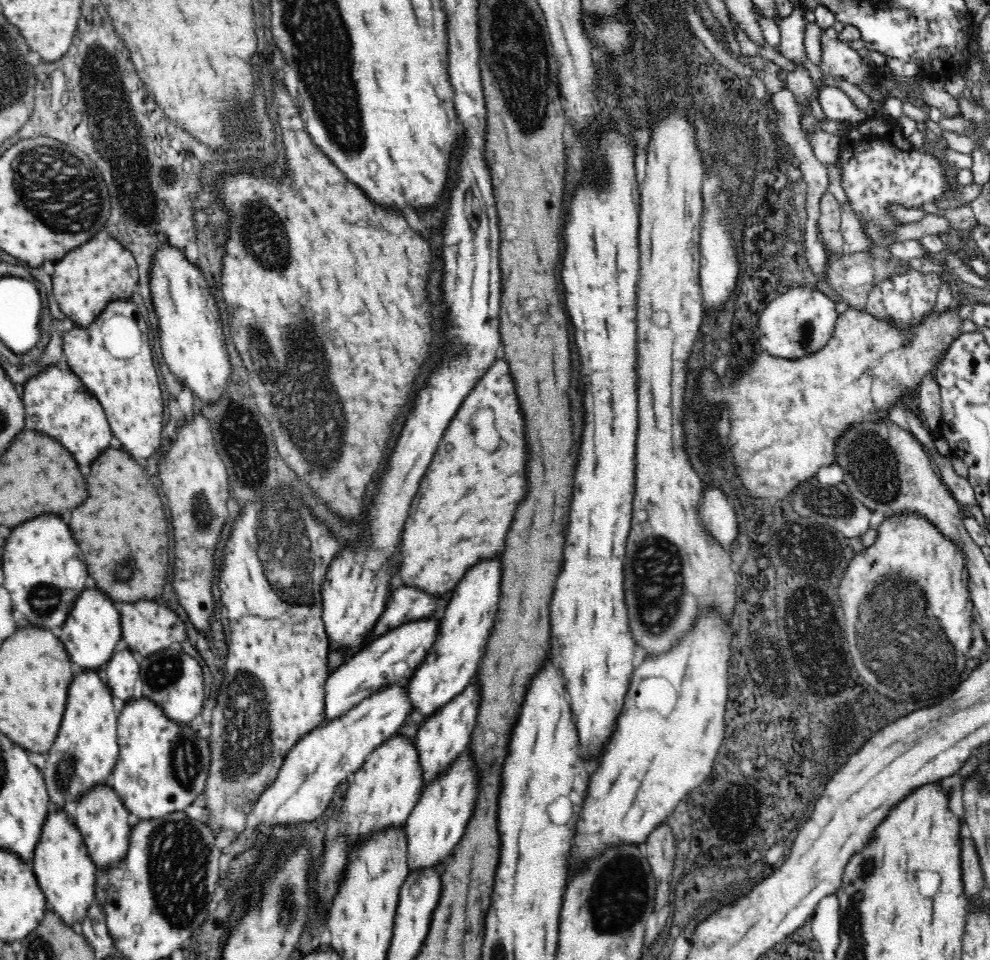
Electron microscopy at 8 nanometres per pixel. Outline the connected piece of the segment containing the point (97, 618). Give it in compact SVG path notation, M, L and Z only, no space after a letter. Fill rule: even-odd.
M98 588L84 590L78 600L74 602L74 608L70 610L70 616L66 624L60 630L60 640L64 642L70 658L74 664L82 668L96 670L114 654L118 640L122 639L120 628L120 614L114 608L114 602L102 594Z

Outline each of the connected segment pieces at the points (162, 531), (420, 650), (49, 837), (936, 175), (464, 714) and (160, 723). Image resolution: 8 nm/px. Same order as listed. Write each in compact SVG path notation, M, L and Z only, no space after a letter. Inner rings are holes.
M106 448L90 466L88 498L70 512L70 528L82 548L90 576L112 600L138 602L162 594L168 566L168 522L160 496L134 458L120 448Z
M425 617L420 620L403 623L370 641L362 650L354 653L326 679L325 722L340 718L354 705L384 687L398 684L406 685L413 672L424 660L426 653L433 647L438 636L439 618Z
M58 810L48 816L42 830L42 838L34 849L31 862L38 885L46 895L46 900L50 902L52 912L58 914L60 919L71 927L75 922L86 919L90 906L96 902L94 886L96 886L98 868L90 859L82 833L75 823L68 820L64 810Z
M885 115L869 117L860 124L851 125L851 129L840 137L840 156L837 163L841 170L840 182L849 198L850 206L857 217L867 221L867 228L863 230L877 244L866 253L884 261L896 259L881 247L894 241L884 239L880 230L892 230L902 225L896 218L888 215L888 205L901 204L908 209L931 206L935 198L948 190L949 181L946 161L939 161L938 156L916 151L898 127L900 124L897 118ZM883 117L885 121L882 120Z
M474 677L459 695L438 708L433 715L428 715L419 725L414 745L418 749L425 788L428 788L430 782L436 780L438 776L442 776L442 773L469 746L478 716L478 706L480 706L480 689L478 689L478 678Z
M146 696L126 701L117 723L119 755L106 785L118 793L129 813L150 820L193 804L208 781L210 738L168 719L162 707Z

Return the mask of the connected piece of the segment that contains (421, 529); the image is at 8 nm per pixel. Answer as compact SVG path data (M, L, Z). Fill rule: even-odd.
M497 358L488 372L475 384L470 394L463 400L458 412L451 419L445 436L438 445L438 452L434 454L434 460L420 484L418 496L414 498L410 516L404 526L402 544L400 544L402 584L419 588L434 598L442 598L446 592L453 590L465 573L478 561L502 554L503 544L507 532L510 531L514 513L527 493L527 442L525 436L526 424L508 363ZM480 406L490 406L496 414L496 430L500 434L500 446L496 452L490 452L490 454L484 452L482 448L474 448L474 430L470 430L470 426L468 426L470 416Z

